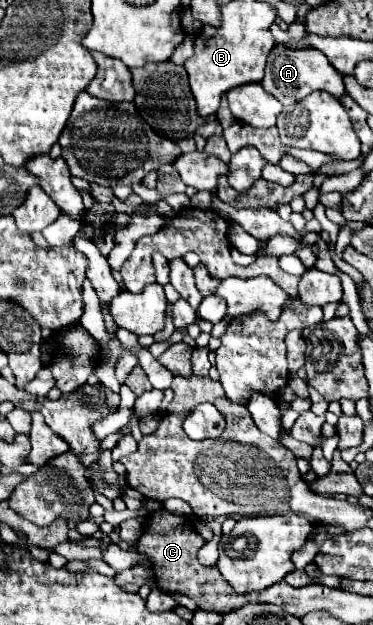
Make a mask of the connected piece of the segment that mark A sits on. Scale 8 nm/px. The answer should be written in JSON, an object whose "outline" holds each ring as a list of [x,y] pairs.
{"outline":[[[301,47],[301,49],[275,49],[271,51],[267,59],[267,75],[263,77],[263,89],[269,91],[273,97],[277,97],[283,105],[289,105],[293,101],[305,99],[311,91],[327,91],[335,99],[339,99],[345,93],[345,83],[343,75],[331,67],[329,59],[311,47]]]}

